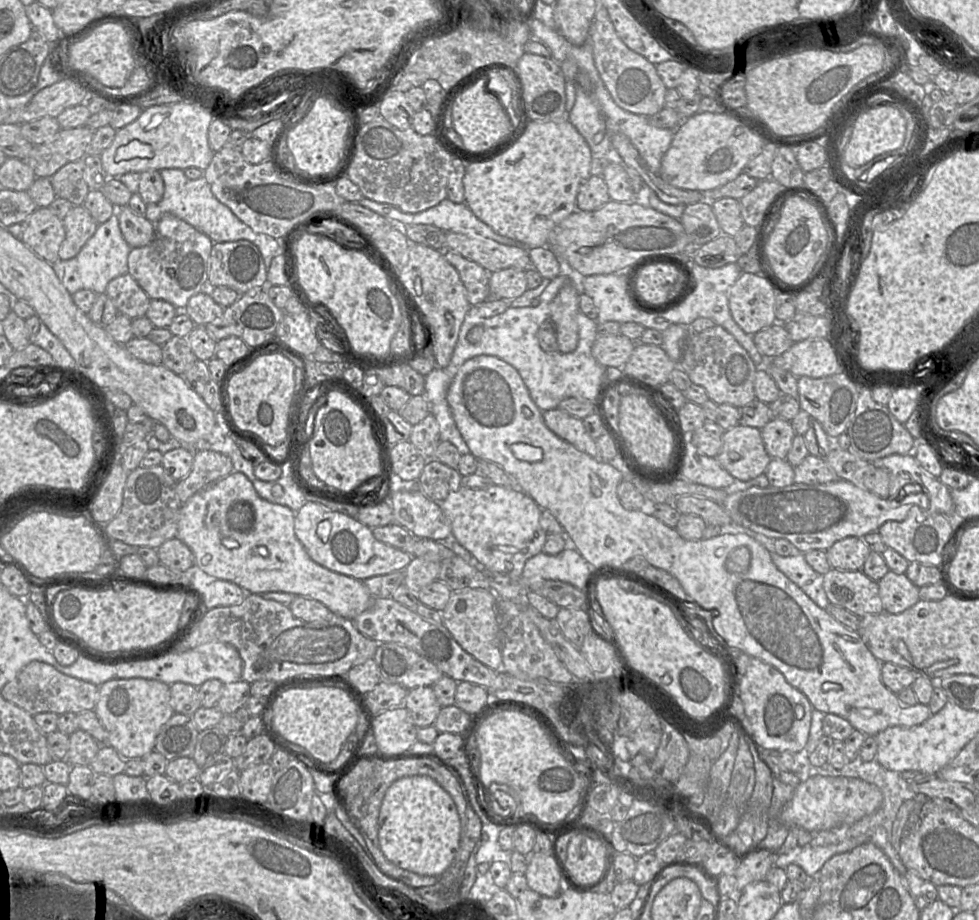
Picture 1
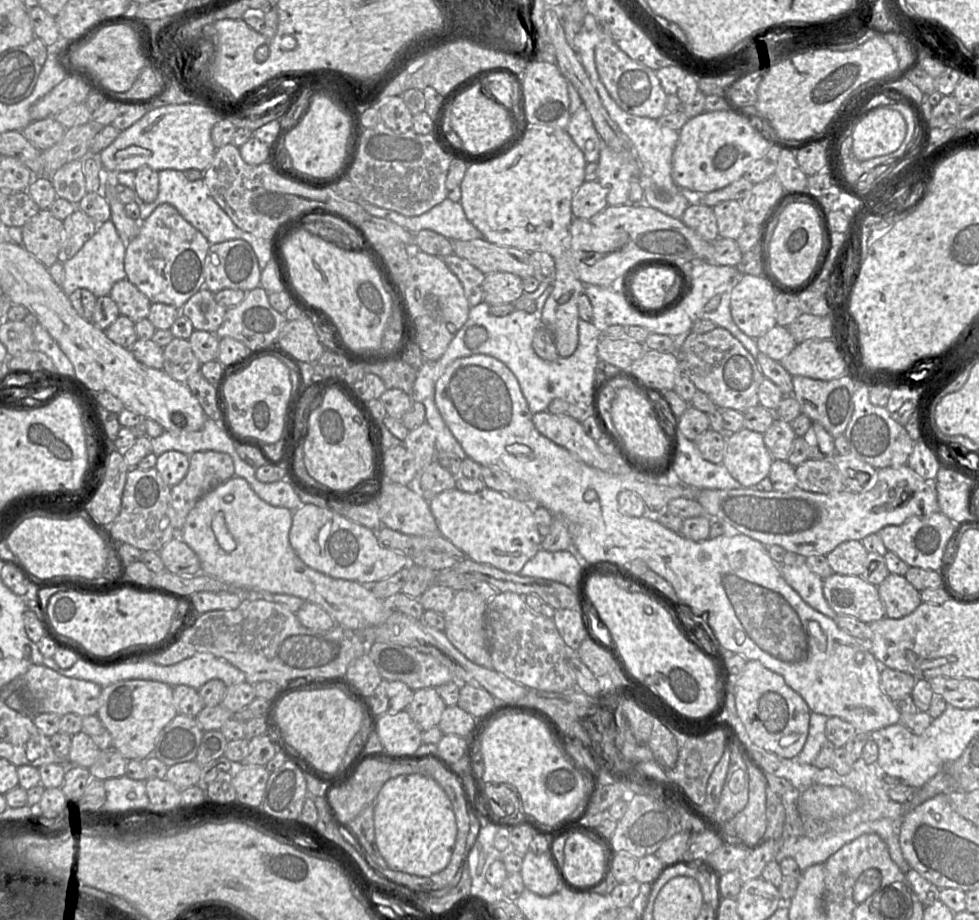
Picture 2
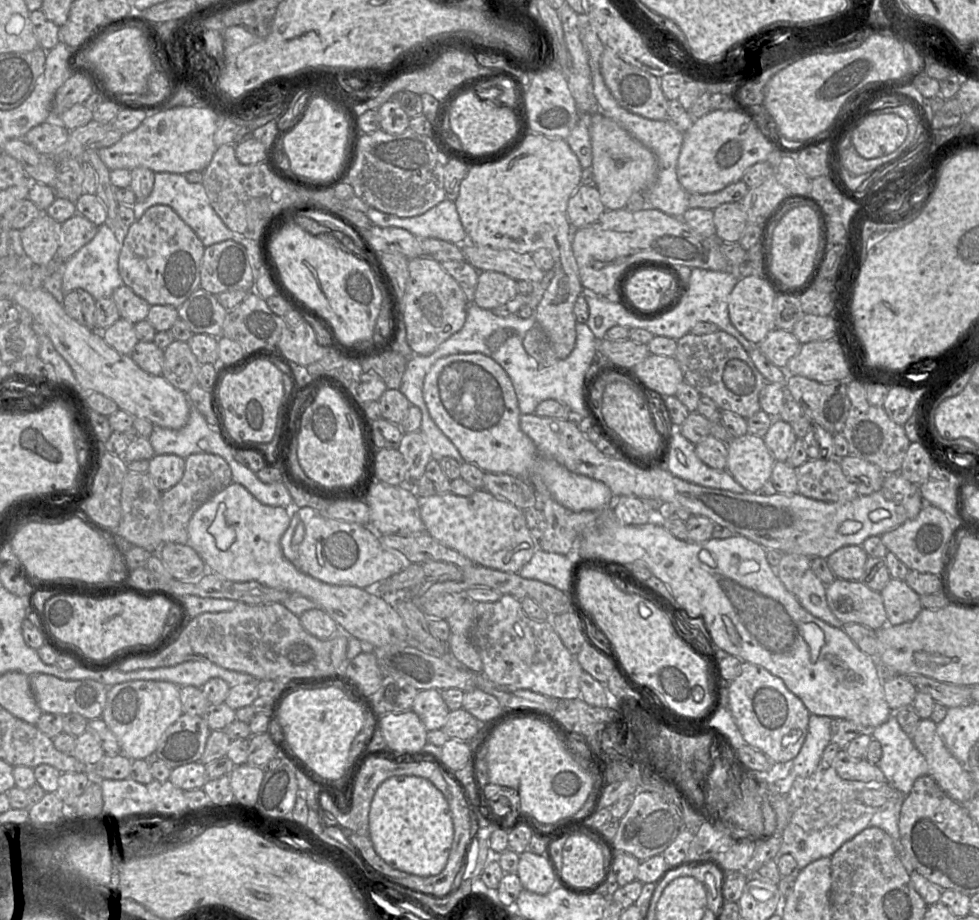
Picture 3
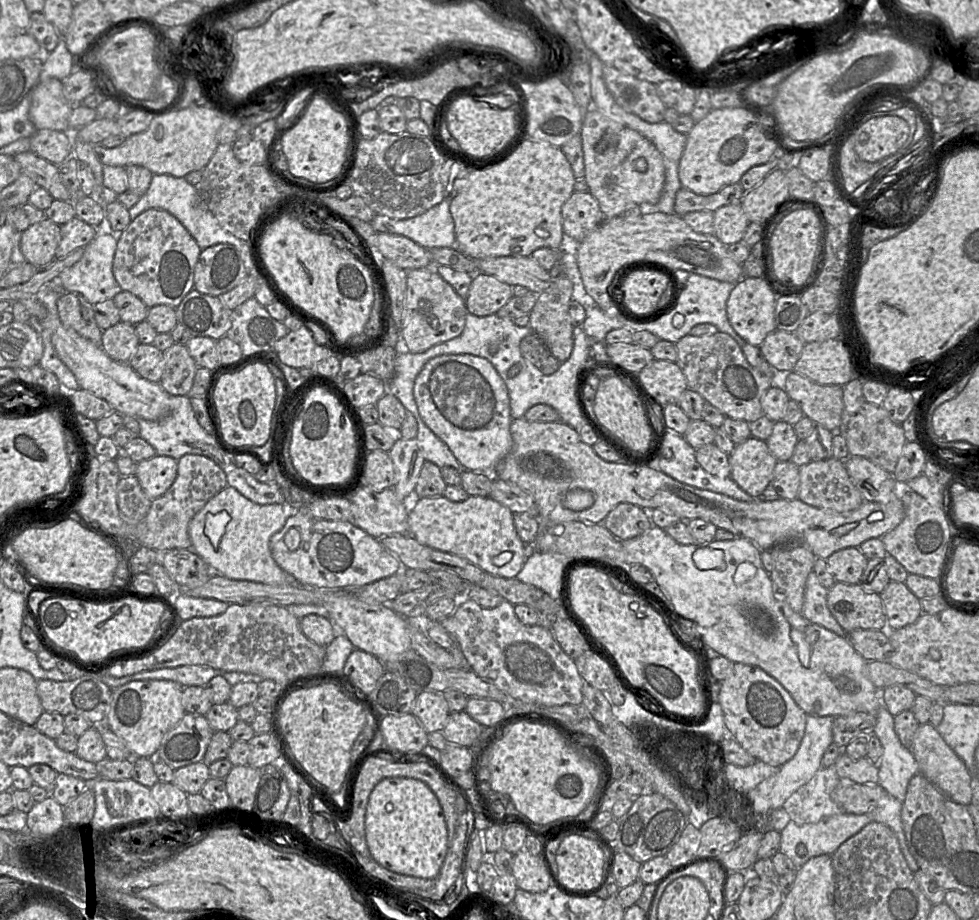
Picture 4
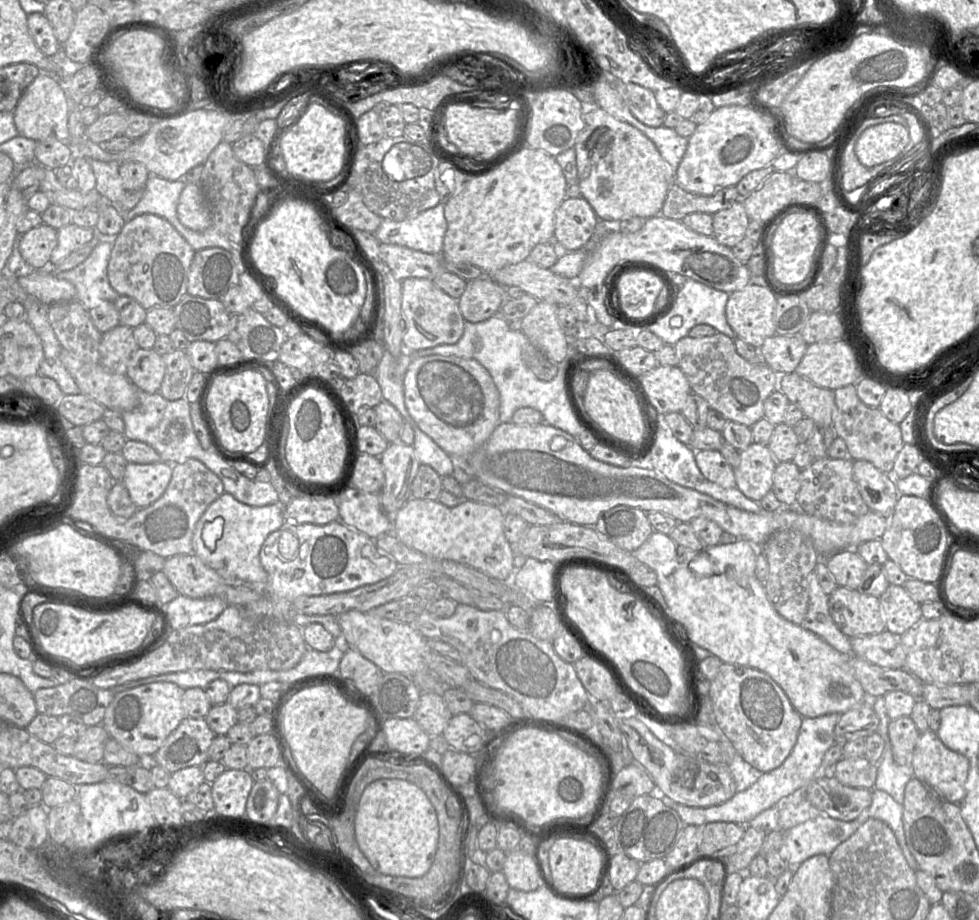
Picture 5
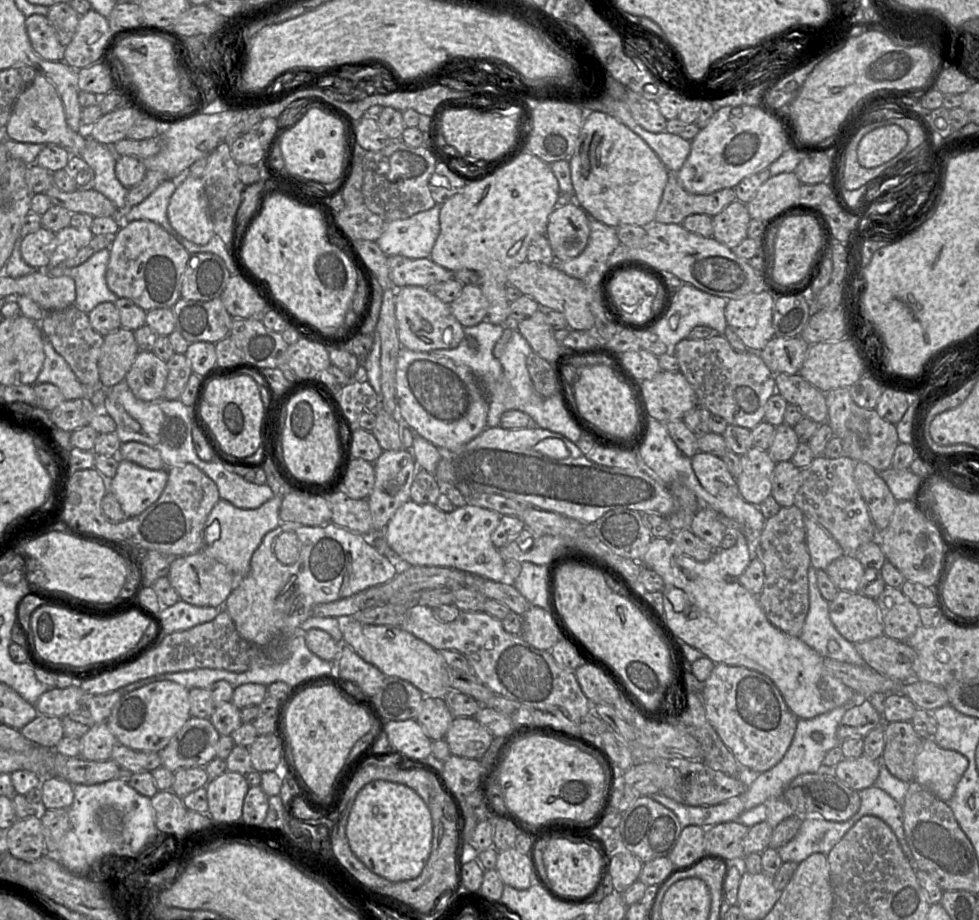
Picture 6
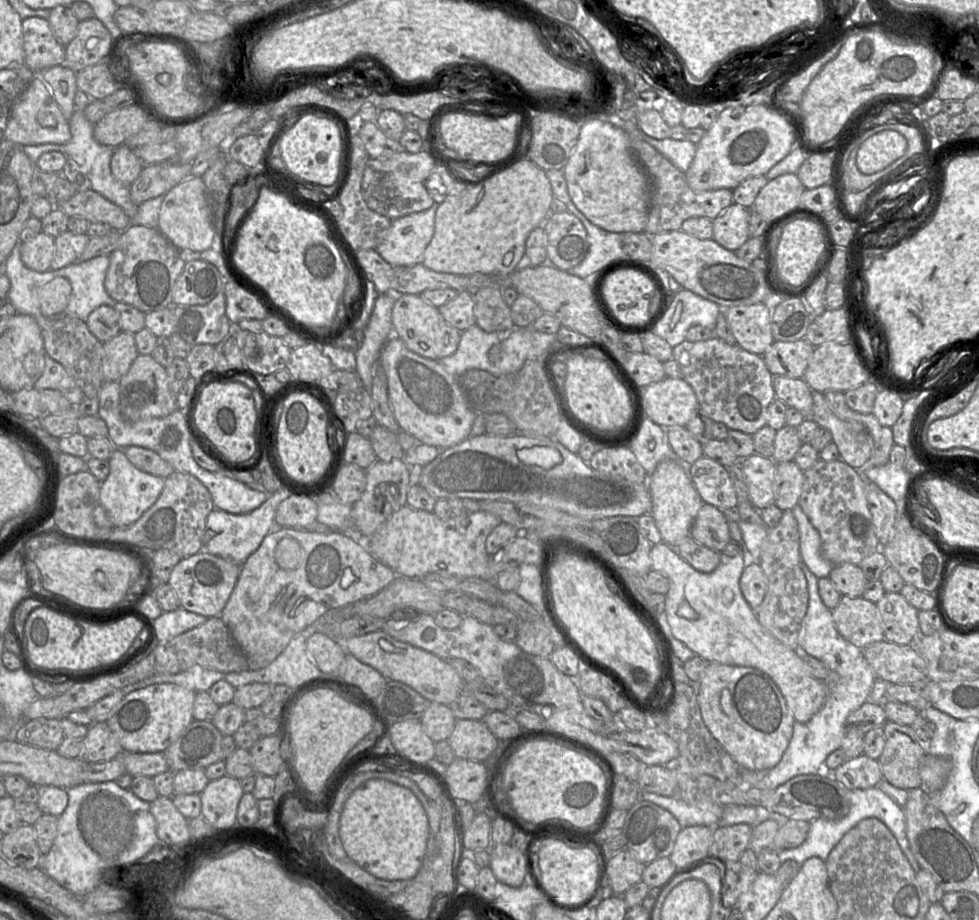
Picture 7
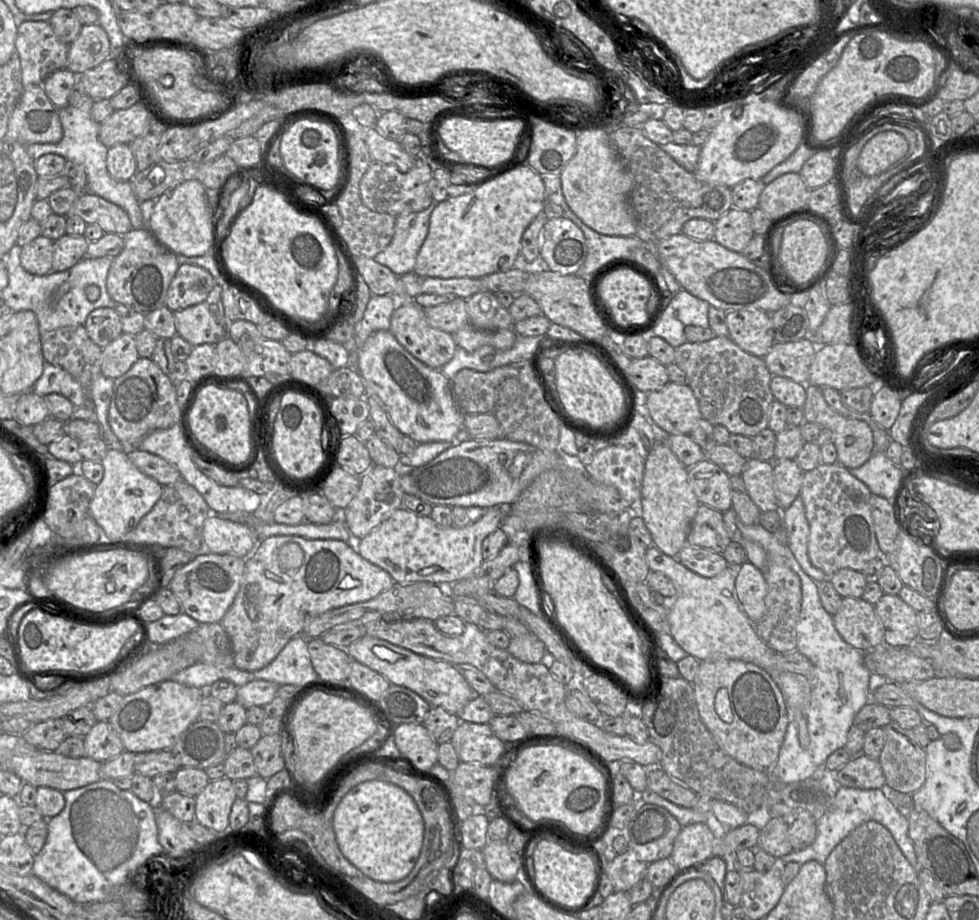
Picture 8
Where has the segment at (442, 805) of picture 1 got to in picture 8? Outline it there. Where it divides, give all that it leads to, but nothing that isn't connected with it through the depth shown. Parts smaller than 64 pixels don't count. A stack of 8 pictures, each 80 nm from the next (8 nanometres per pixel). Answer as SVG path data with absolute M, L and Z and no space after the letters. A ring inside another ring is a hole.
M370 780L352 788L333 816L333 829L344 857L372 880L397 882L413 870L423 844L424 821L413 798L401 787Z

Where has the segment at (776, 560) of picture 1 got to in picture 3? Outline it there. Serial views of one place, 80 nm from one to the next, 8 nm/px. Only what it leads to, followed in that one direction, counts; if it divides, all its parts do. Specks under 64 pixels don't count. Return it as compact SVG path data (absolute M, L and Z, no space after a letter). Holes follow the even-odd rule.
M809 568L799 580L794 595L801 606L813 616L836 628L842 628L839 621L830 610L826 600L826 585Z

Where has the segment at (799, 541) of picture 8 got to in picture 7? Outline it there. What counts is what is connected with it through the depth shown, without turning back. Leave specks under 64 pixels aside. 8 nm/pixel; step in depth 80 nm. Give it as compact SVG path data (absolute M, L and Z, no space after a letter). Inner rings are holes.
M799 504L792 508L792 512L798 524L802 561L817 578L827 578L834 565L821 554L819 532Z

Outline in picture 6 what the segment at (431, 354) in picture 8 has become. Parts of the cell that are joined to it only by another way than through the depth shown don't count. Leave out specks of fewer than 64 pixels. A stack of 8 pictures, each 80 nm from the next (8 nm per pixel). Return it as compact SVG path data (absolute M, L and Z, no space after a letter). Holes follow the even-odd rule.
M405 286L397 289L395 316L401 346L415 352L453 349L460 344L464 336L464 327L451 313L450 305L432 295L426 287Z

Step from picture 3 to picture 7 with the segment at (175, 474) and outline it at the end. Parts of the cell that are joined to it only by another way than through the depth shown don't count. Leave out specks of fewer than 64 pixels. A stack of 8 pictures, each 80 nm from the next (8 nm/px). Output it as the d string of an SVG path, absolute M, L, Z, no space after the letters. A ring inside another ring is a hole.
M117 448L108 462L109 474L100 483L99 503L114 527L126 527L136 522L156 502L165 479L139 470L128 460L123 449Z

